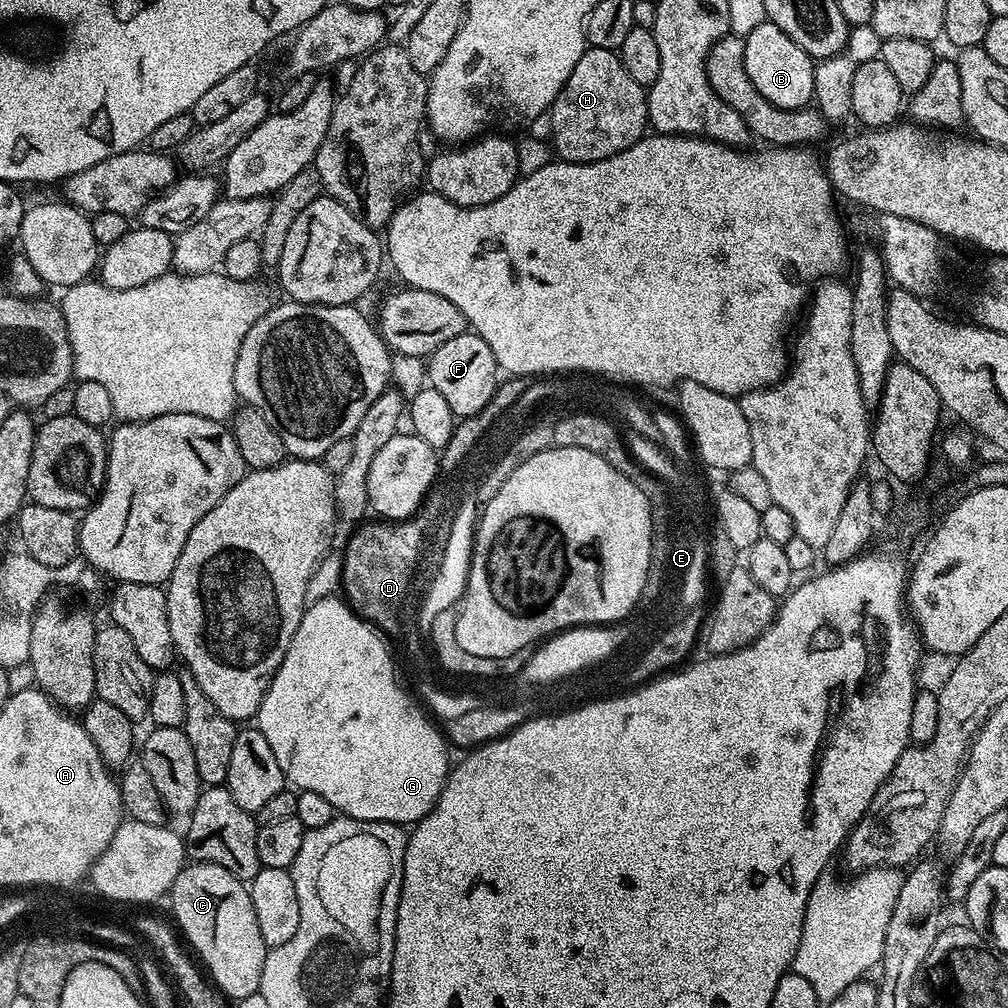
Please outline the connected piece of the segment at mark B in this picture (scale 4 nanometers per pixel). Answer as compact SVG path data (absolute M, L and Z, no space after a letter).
M771 22L754 26L750 34L744 37L744 69L754 82L754 90L774 102L774 106L794 110L806 108L813 103L816 94L816 64L812 57L791 40L785 32L778 30Z

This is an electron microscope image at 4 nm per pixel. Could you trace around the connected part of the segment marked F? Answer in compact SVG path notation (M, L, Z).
M471 330L458 334L458 338L450 338L450 342L442 342L442 346L438 346L426 360L427 383L446 398L450 410L454 410L458 418L478 414L488 405L498 387L496 372L498 365L494 350Z

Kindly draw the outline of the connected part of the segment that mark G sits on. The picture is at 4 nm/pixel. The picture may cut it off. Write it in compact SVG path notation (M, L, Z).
M331 595L305 607L304 617L298 622L298 630L294 630L294 638L260 702L260 709L256 711L255 727L260 729L266 742L270 742L270 750L274 750L274 758L278 758L278 766L282 766L285 781L293 789L313 792L321 798L326 798L326 802L330 802L330 806L335 808L337 813L353 820L385 820L401 826L415 825L416 821L422 819L431 808L435 808L440 791L448 781L450 771L448 750L450 751L450 748L446 743L445 733L441 729L439 732L424 717L423 707L420 709L402 689L398 688L400 686L398 681L392 677L379 632L371 628L367 620L356 615L343 599L336 599L335 595Z

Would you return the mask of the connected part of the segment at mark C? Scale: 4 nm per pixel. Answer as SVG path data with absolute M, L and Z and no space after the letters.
M192 862L181 869L170 891L175 927L184 931L185 938L208 967L211 983L225 997L232 996L233 1001L260 991L262 966L269 950L266 942L262 942L248 889L245 881L222 866Z

